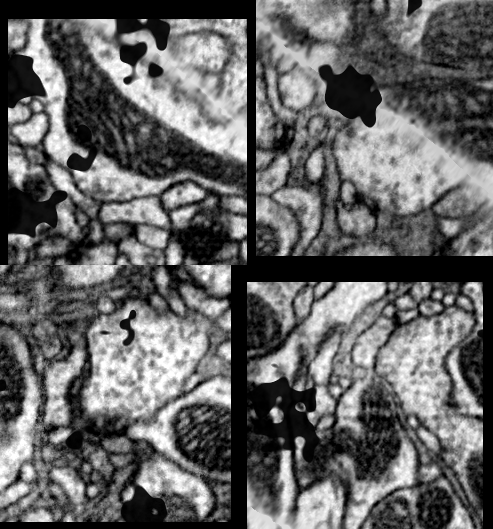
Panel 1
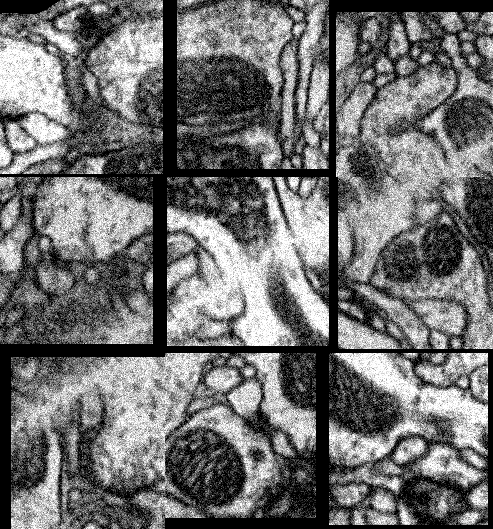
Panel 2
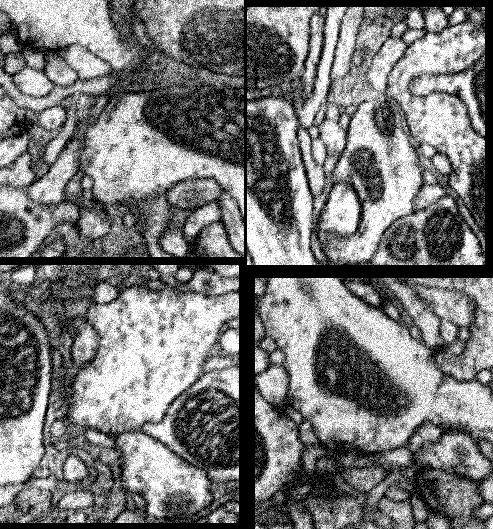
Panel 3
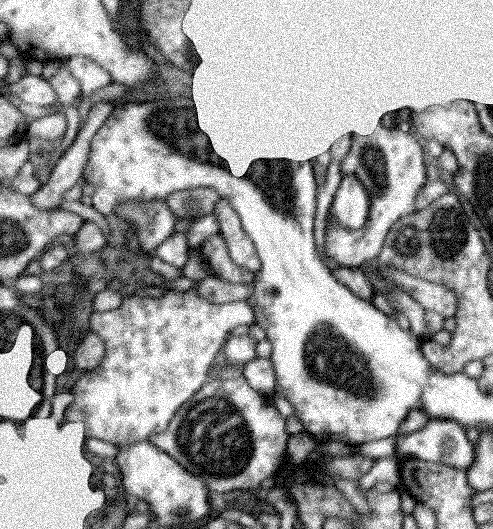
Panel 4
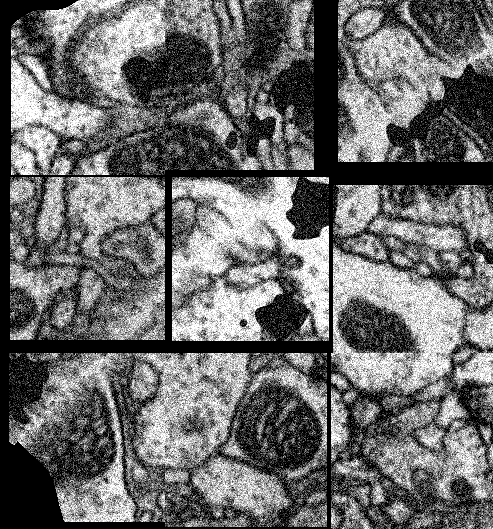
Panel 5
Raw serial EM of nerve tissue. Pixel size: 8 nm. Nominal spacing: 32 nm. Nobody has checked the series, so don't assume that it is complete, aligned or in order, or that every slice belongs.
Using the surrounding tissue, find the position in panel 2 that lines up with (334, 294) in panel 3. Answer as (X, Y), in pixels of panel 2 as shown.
(313, 309)

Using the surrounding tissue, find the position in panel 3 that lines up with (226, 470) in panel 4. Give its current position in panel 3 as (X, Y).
(223, 460)

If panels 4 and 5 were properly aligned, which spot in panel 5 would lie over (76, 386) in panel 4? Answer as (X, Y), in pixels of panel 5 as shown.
(141, 419)

